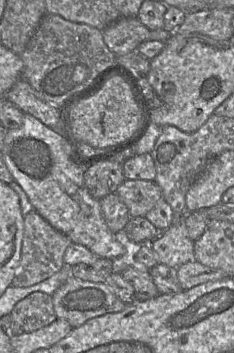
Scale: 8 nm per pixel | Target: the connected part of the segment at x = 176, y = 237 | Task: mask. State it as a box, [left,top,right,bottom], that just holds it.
[150,215,195,268]

